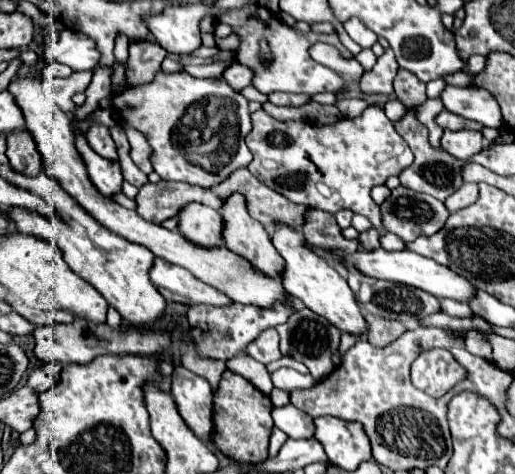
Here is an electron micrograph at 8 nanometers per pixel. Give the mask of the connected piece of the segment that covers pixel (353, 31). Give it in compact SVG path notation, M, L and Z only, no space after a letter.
M353 16L353 20L347 20L343 24L343 28L361 48L371 48L377 42L377 34L371 32L361 20L355 20L355 16Z

